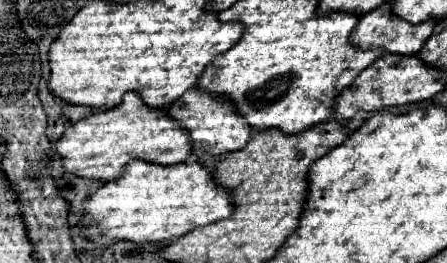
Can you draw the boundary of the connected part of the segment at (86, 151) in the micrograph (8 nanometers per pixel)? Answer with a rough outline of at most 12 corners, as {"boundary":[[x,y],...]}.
{"boundary":[[138,91],[76,121],[68,173],[118,179],[132,159],[174,165],[190,135]]}

